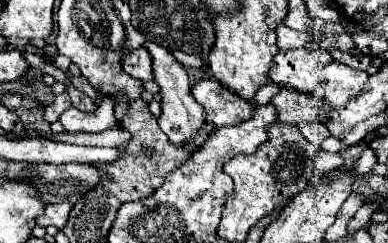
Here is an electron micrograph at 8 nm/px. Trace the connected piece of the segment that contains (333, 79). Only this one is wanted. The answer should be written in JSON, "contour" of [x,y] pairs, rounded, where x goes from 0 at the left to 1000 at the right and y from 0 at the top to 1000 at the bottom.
{"contour":[[[856,251],[835,276],[830,374],[835,407],[863,449],[889,432],[933,374],[933,350],[948,329],[943,292],[907,284],[876,251]]]}

